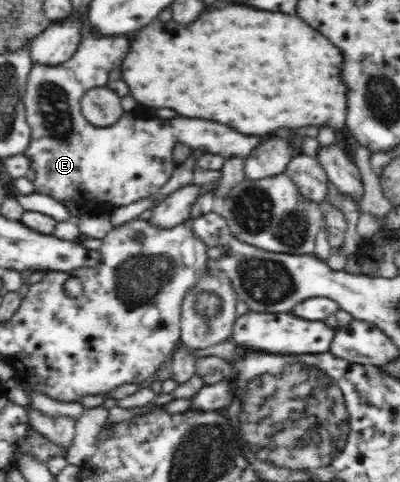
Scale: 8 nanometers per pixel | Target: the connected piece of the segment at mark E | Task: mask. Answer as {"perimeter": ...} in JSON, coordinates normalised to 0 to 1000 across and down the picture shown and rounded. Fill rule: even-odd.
{"perimeter":[[[213,58],[203,75],[195,102],[175,122],[165,124],[165,131],[140,139],[85,131],[70,151],[58,214],[65,249],[78,266],[78,288],[58,322],[75,332],[75,355],[63,367],[80,378],[90,400],[123,405],[158,423],[160,417],[178,417],[195,427],[203,444],[245,440],[245,444],[275,446],[275,438],[290,429],[373,411],[430,367],[433,355],[445,346],[433,326],[435,305],[445,297],[473,303],[480,313],[513,309],[513,315],[550,322],[560,330],[605,328],[613,334],[645,301],[663,293],[660,282],[615,282],[580,263],[565,263],[535,251],[453,241],[425,249],[338,247],[318,234],[278,263],[235,263],[220,257],[215,245],[205,241],[208,199],[225,185],[263,180],[275,164],[270,151],[285,143],[300,143],[325,102],[320,95],[325,73],[245,75]]]}

